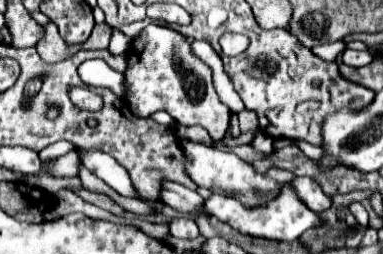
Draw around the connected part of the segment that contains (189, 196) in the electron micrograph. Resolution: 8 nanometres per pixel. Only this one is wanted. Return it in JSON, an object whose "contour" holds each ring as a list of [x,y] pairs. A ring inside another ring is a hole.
{"contour":[[[169,179],[161,181],[159,197],[165,205],[169,205],[189,217],[195,217],[197,211],[201,209],[201,203],[203,203],[203,197],[197,191],[191,191],[187,187],[183,187],[181,183],[175,183]]]}

